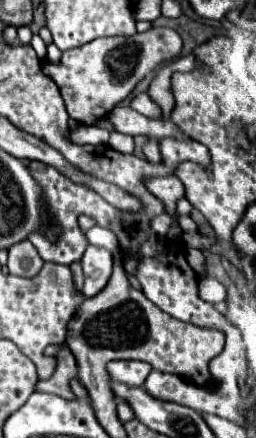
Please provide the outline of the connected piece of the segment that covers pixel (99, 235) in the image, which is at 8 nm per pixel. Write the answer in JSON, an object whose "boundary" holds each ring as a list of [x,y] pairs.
{"boundary":[[[91,227],[89,231],[87,231],[87,241],[91,243],[91,245],[95,245],[95,247],[103,247],[103,249],[107,249],[107,251],[111,251],[111,253],[115,253],[117,251],[117,237],[109,231],[109,229],[101,229],[101,227]]]}

